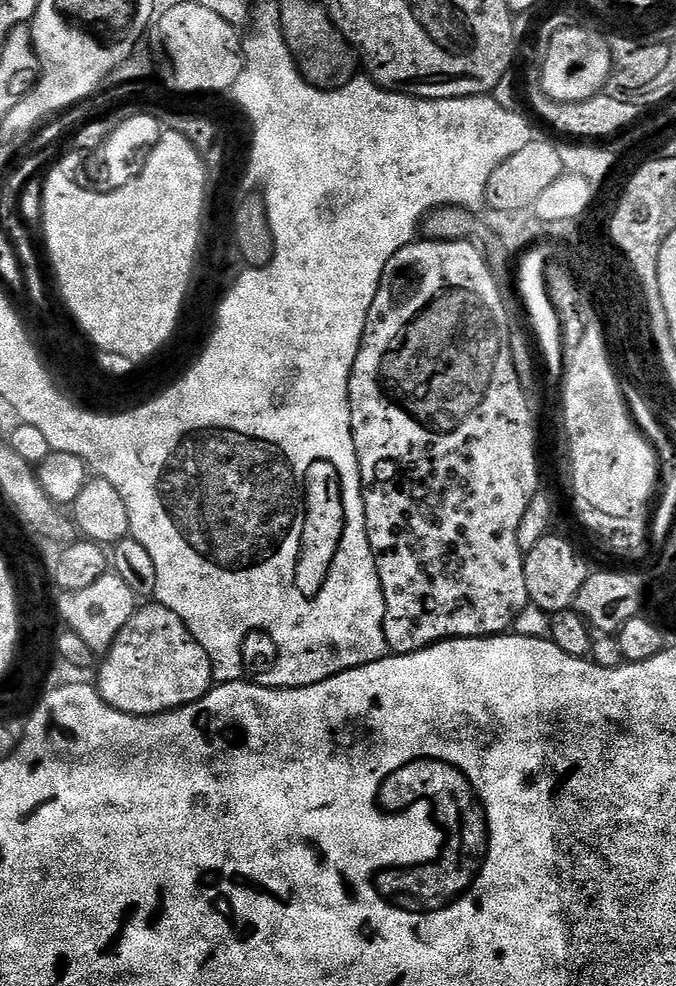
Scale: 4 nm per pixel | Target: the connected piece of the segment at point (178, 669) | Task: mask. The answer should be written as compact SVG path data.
M148 602L145 606L137 607L130 622L122 626L122 630L114 638L114 642L108 647L104 660L100 664L100 684L98 691L100 697L112 708L119 712L125 712L131 716L157 716L159 712L172 712L187 704L193 704L202 699L214 686L210 658L202 646L186 630L182 618L166 606L155 602Z

